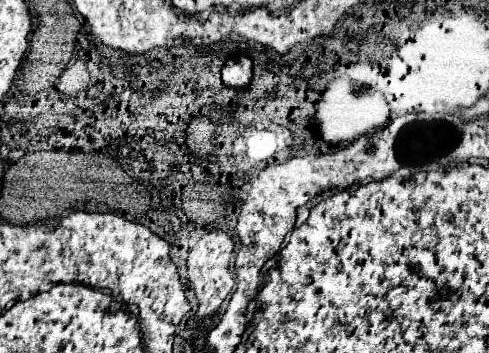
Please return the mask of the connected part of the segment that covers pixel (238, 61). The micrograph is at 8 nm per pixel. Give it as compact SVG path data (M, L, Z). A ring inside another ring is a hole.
M238 53L228 57L222 67L222 81L226 87L248 87L252 81L252 61L248 55Z

